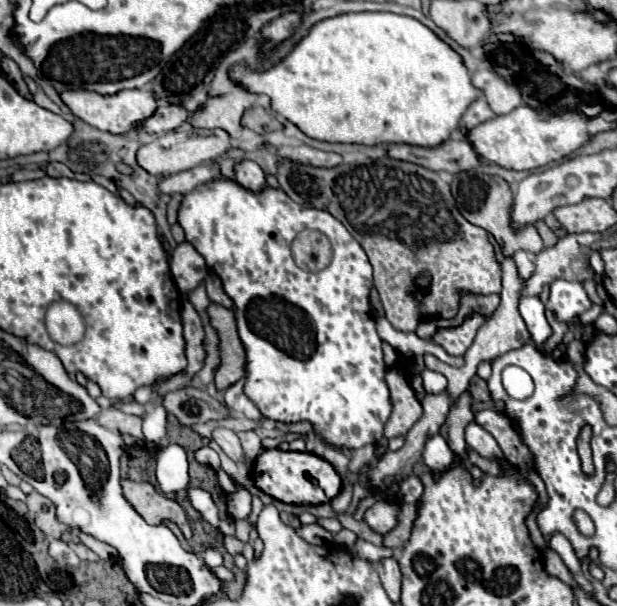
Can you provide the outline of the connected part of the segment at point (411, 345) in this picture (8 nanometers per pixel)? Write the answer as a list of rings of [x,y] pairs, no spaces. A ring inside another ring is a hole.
[[[384,317],[376,319],[376,329],[378,329],[380,339],[386,341],[388,345],[392,345],[402,355],[406,355],[406,353],[416,353],[416,355],[430,353],[448,365],[462,365],[462,357],[458,357],[458,361],[454,361],[454,357],[450,357],[448,353],[442,353],[442,349],[438,349],[438,345],[430,343],[430,339],[418,339],[416,333],[398,331]]]

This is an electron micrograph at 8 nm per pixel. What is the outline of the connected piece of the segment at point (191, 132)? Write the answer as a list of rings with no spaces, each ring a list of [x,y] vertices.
[[[174,129],[166,135],[159,136],[157,133],[139,132],[138,136],[141,140],[140,149],[138,149],[138,165],[148,171],[150,175],[172,175],[178,171],[186,171],[192,169],[196,165],[208,163],[214,157],[226,153],[230,149],[230,137],[226,137],[226,133],[222,133],[222,129]]]

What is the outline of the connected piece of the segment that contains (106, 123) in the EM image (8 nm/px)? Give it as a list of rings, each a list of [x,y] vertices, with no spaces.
[[[142,89],[122,91],[122,93],[116,93],[114,97],[98,97],[98,93],[86,93],[86,91],[60,93],[60,97],[72,109],[72,113],[80,117],[84,123],[112,135],[128,135],[136,131],[148,117],[156,113],[156,107],[158,107],[154,97],[150,97],[150,91],[142,91]]]

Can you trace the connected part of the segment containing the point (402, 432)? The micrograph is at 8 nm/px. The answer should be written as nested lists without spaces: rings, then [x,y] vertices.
[[[404,367],[388,369],[386,383],[390,389],[392,399],[392,413],[386,421],[384,436],[391,439],[397,436],[405,436],[422,415],[422,405],[416,401],[414,391],[410,389],[408,375]]]

